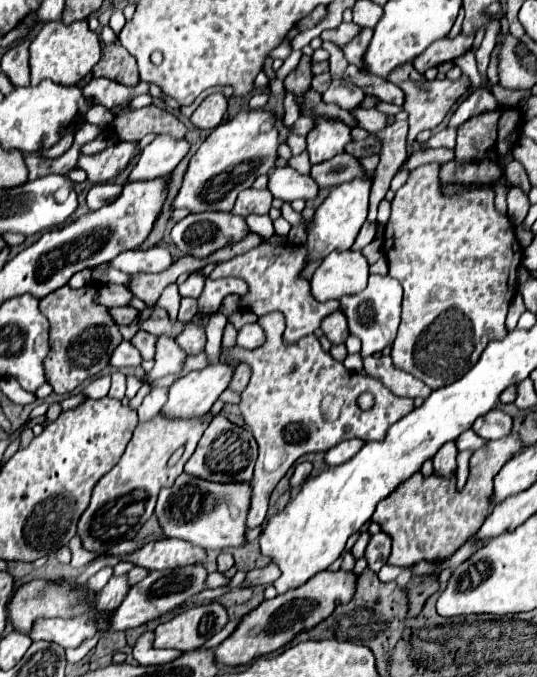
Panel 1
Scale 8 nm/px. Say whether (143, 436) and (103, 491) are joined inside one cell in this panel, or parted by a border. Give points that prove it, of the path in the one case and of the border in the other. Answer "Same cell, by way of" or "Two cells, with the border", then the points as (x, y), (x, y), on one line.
Same cell, by way of (113, 491)

